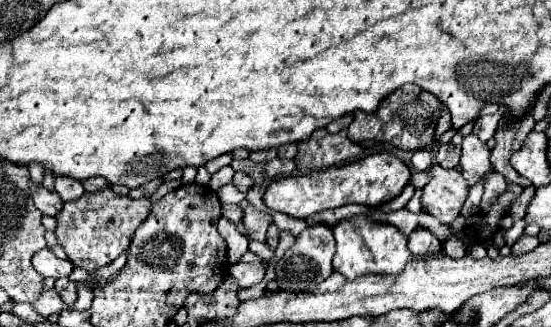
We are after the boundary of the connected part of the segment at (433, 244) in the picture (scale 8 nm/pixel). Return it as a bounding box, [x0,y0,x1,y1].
[409,229,441,255]

